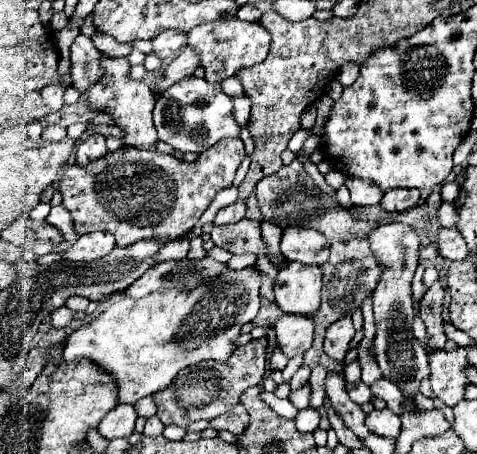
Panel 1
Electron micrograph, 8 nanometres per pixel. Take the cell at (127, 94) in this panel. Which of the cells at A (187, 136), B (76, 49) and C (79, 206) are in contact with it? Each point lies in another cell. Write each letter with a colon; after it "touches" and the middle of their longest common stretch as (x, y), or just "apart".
A: touches (153, 122)
B: touches (101, 75)
C: touches (139, 148)

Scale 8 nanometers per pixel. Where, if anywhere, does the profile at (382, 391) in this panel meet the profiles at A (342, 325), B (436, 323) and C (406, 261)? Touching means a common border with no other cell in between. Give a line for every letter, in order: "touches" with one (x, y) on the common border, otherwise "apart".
A: apart
B: apart
C: touches (396, 385)

